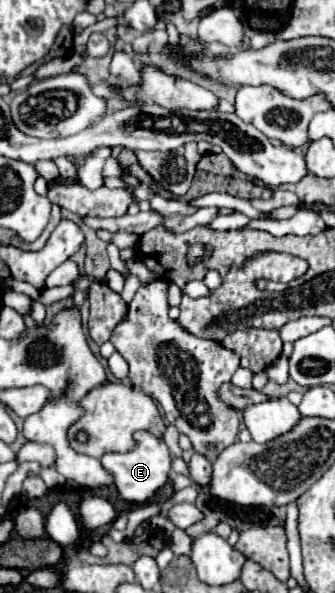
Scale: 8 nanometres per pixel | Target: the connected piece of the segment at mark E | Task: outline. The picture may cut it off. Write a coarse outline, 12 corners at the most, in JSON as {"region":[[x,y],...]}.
{"region":[[138,432],[128,454],[104,454],[122,499],[142,504],[167,482],[170,450]]}

